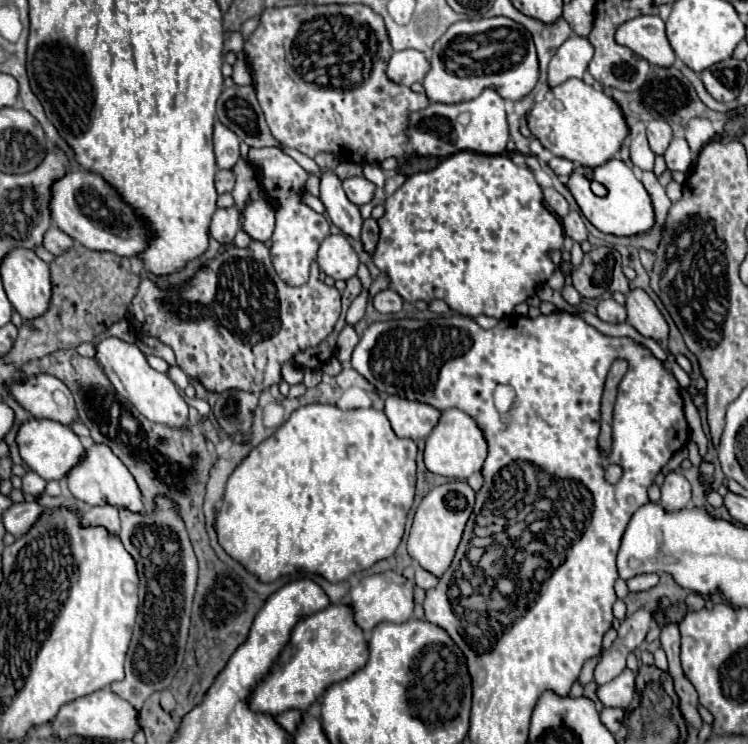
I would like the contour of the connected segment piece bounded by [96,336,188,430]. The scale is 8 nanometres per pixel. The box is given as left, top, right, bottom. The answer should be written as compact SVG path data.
M108 336L108 338L100 340L100 344L96 346L96 360L106 370L106 376L110 378L110 382L118 390L118 394L124 396L126 400L130 400L142 416L146 416L152 422L166 424L170 428L180 428L180 430L186 428L186 424L188 424L186 400L182 398L182 394L178 392L178 388L166 374L156 372L148 366L146 356L134 342L124 342L120 338Z

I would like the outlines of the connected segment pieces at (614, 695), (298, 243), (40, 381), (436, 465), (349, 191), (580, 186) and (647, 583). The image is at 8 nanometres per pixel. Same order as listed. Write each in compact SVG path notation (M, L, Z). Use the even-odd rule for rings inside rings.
M624 670L612 682L602 684L596 690L596 696L604 708L626 708L634 696L634 674Z
M278 148L250 150L252 164L260 166L260 182L266 198L276 206L276 230L272 236L272 262L276 274L290 286L302 286L310 274L310 262L316 258L320 242L330 234L330 224L322 214L300 202L308 172Z
M50 374L30 376L26 382L14 380L8 386L12 396L38 420L46 418L64 426L80 420L68 386Z
M458 408L444 410L438 426L426 438L424 464L426 464L426 468L430 472L440 474L440 476L466 480L474 472L480 472L482 470L486 456L488 456L488 442L484 438L482 428L478 426L478 422L472 416L468 416L466 412L462 412Z
M352 176L352 178L346 178L342 182L342 187L346 193L348 200L356 206L362 206L366 202L372 200L372 194L374 194L374 184L368 182L366 178L362 176Z
M612 158L610 162L598 166L598 168L574 168L574 174L568 180L568 190L576 198L582 214L588 218L590 224L594 224L604 234L614 236L632 236L632 234L644 234L650 228L654 228L654 206L650 200L650 194L642 186L642 182L632 174L632 168L624 164L618 158ZM596 180L608 188L608 194L604 198L598 198L590 190L590 182Z
M640 574L640 576L630 578L626 584L628 584L628 590L630 592L650 590L650 588L654 588L658 584L658 574Z

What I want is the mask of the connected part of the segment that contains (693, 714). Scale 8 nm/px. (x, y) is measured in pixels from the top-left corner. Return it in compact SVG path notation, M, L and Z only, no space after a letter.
M676 676L674 688L680 696L680 710L686 718L686 722L694 728L700 728L704 722L698 714L698 692L696 692L696 688L690 684L690 680L686 676Z

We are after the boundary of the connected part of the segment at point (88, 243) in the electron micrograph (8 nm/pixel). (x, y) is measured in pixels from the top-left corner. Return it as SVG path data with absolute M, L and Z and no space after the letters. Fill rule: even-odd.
M72 170L62 180L52 186L50 202L56 226L66 232L70 238L86 246L88 250L114 252L118 256L140 256L152 240L148 222L138 216L138 212L122 200L118 190L110 186L100 174L88 170Z

